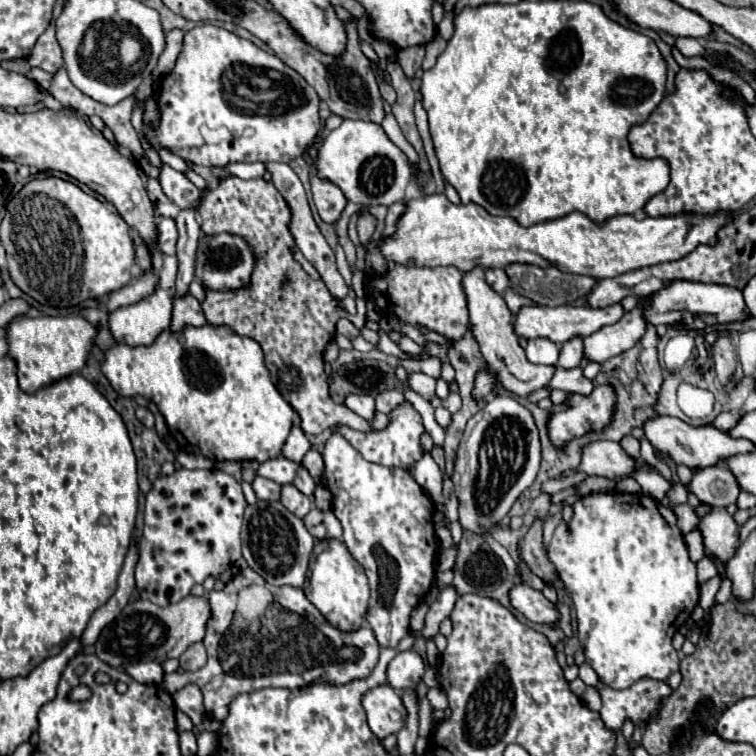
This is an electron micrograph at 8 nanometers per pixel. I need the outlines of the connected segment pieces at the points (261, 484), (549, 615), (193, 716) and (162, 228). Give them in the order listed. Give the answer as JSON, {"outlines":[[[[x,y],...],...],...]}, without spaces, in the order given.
{"outlines":[[[[255,477],[253,483],[251,483],[257,499],[265,499],[265,501],[277,501],[279,499],[279,485],[271,479],[265,479],[265,477]]],[[[517,583],[509,591],[509,601],[511,605],[521,611],[529,621],[533,623],[557,623],[559,613],[553,603],[549,603],[541,591],[535,591],[523,583]]],[[[185,685],[181,691],[173,693],[173,701],[175,701],[175,707],[179,711],[183,711],[185,715],[189,715],[189,719],[193,721],[195,727],[203,721],[205,707],[203,707],[201,689],[197,685]]],[[[161,219],[157,223],[157,239],[155,239],[155,249],[159,253],[175,253],[175,243],[177,243],[177,227],[173,219]]]]}

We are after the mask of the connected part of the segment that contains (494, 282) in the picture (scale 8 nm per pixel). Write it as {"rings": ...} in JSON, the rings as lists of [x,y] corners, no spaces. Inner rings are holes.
{"rings":[[[487,269],[485,271],[485,277],[487,277],[487,283],[497,291],[497,293],[503,293],[507,287],[509,287],[509,279],[505,275],[503,269]]]}

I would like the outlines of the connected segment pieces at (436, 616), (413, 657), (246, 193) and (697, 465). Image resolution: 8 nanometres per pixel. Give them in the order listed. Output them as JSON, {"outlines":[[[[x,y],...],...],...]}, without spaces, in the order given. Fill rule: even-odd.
{"outlines":[[[[445,587],[445,589],[439,593],[437,601],[429,607],[429,613],[427,613],[427,617],[425,617],[425,627],[423,627],[421,631],[411,631],[413,637],[417,637],[417,639],[421,637],[421,639],[427,639],[427,641],[433,639],[433,637],[439,633],[441,621],[443,621],[445,617],[449,617],[449,613],[453,611],[455,601],[457,601],[455,589],[453,589],[453,587]]],[[[401,651],[387,665],[387,683],[393,689],[411,689],[421,681],[423,671],[423,659],[415,651]]],[[[229,177],[225,181],[221,181],[217,187],[211,187],[209,191],[201,193],[201,205],[199,205],[199,213],[201,213],[201,229],[207,235],[217,235],[217,233],[231,233],[231,235],[239,235],[243,239],[249,241],[253,253],[255,253],[255,271],[251,277],[251,287],[249,289],[239,289],[239,291],[207,291],[207,299],[201,305],[203,313],[207,317],[209,323],[213,325],[229,325],[237,335],[245,335],[245,337],[253,337],[265,353],[265,363],[267,369],[271,371],[271,379],[275,383],[275,387],[279,389],[279,393],[283,395],[283,399],[295,409],[295,413],[301,417],[301,429],[307,435],[319,435],[325,429],[333,427],[335,423],[339,425],[349,425],[351,429],[359,429],[359,431],[371,431],[369,423],[363,421],[363,417],[359,417],[357,413],[351,413],[347,407],[335,403],[329,395],[329,385],[327,385],[327,375],[323,371],[323,349],[327,347],[327,343],[333,339],[335,335],[335,323],[339,317],[345,317],[352,321],[354,325],[361,328],[366,323],[366,302],[364,301],[363,310],[356,315],[347,315],[339,303],[331,297],[331,293],[327,291],[327,287],[323,285],[323,281],[315,281],[311,279],[303,267],[293,259],[291,255],[291,247],[295,245],[293,235],[289,233],[289,219],[291,219],[291,211],[285,203],[285,199],[279,195],[279,191],[273,187],[273,183],[265,183],[261,177],[259,179],[249,179],[249,181],[241,181],[237,177]]],[[[655,415],[643,423],[643,433],[651,441],[651,445],[663,453],[667,453],[675,463],[683,463],[689,469],[703,469],[709,465],[717,465],[717,461],[737,455],[737,453],[749,453],[753,451],[753,443],[747,439],[733,439],[725,431],[719,431],[715,427],[691,427],[681,419],[667,417],[667,415]]]]}

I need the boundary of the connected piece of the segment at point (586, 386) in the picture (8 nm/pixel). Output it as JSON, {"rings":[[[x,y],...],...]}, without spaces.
{"rings":[[[555,367],[551,387],[553,389],[565,389],[565,391],[571,391],[571,393],[579,393],[583,397],[587,397],[591,393],[591,389],[593,389],[591,381],[581,375],[581,369],[565,371],[565,369],[559,369],[559,367]]]}

